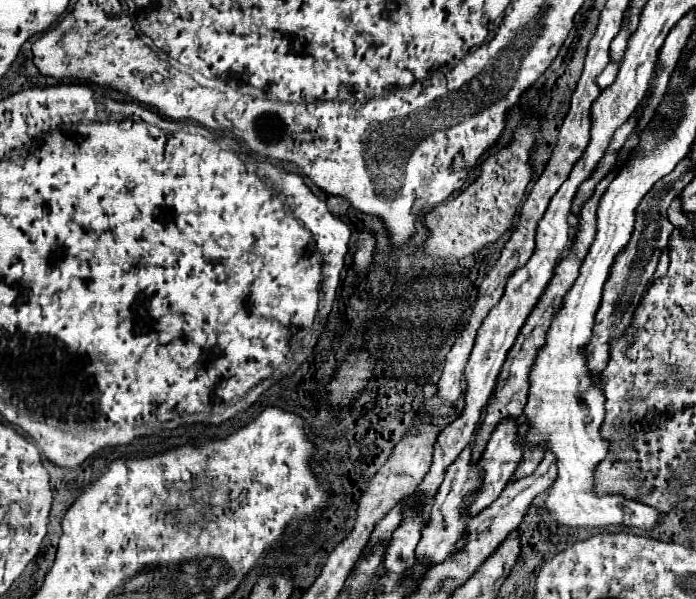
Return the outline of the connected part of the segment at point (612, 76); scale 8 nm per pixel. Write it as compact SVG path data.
M609 63L607 65L607 69L603 69L603 73L597 77L597 87L603 91L603 89L607 89L609 85L613 85L613 81L617 79L617 69L619 69L619 65L613 65L613 63Z

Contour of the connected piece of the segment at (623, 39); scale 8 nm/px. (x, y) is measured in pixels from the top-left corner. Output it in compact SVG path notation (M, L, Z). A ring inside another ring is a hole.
M621 29L619 31L619 35L613 39L613 43L611 43L611 61L615 61L615 63L619 63L621 61L621 57L625 55L625 47L627 47L627 41L629 41L629 31L627 29Z

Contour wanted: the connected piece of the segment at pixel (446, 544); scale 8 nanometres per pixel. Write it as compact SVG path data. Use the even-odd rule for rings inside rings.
M471 445L463 449L459 459L453 465L449 465L445 473L445 481L441 483L441 489L429 513L429 525L425 525L425 533L421 533L421 545L417 545L417 557L421 557L421 561L435 561L435 563L445 561L453 553L453 545L457 545L457 541L463 537L467 517L461 519L461 505L465 505L465 497L469 497L469 493L477 491L475 487L479 487L477 485L479 469L469 461L469 455L471 455Z

